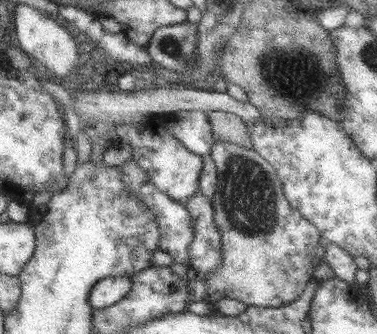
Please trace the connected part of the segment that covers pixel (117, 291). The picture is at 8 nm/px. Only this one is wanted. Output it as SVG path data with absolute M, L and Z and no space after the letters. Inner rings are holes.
M131 276L106 277L93 287L89 302L97 310L111 307L125 299L131 287L133 287Z

